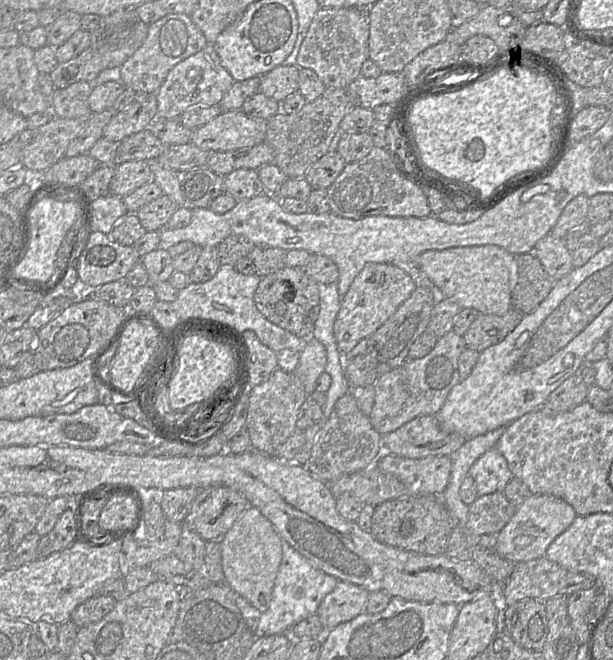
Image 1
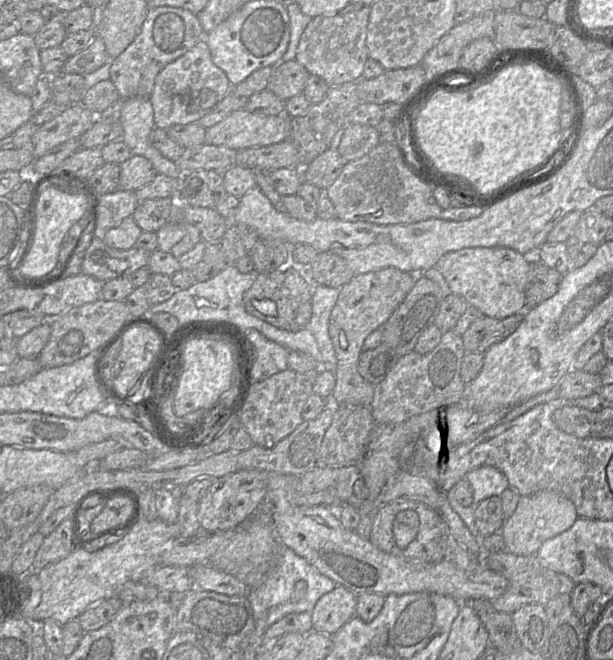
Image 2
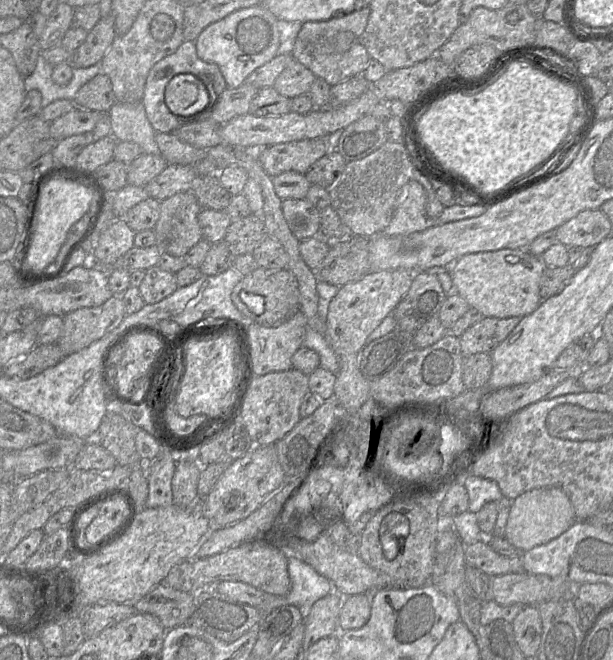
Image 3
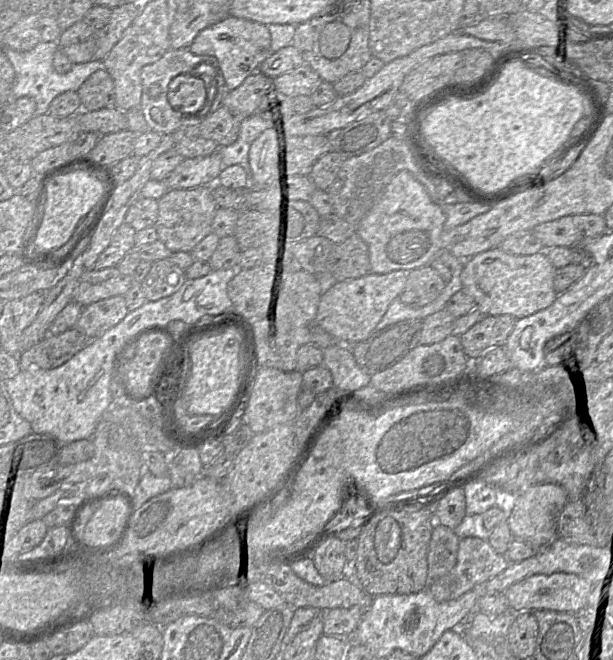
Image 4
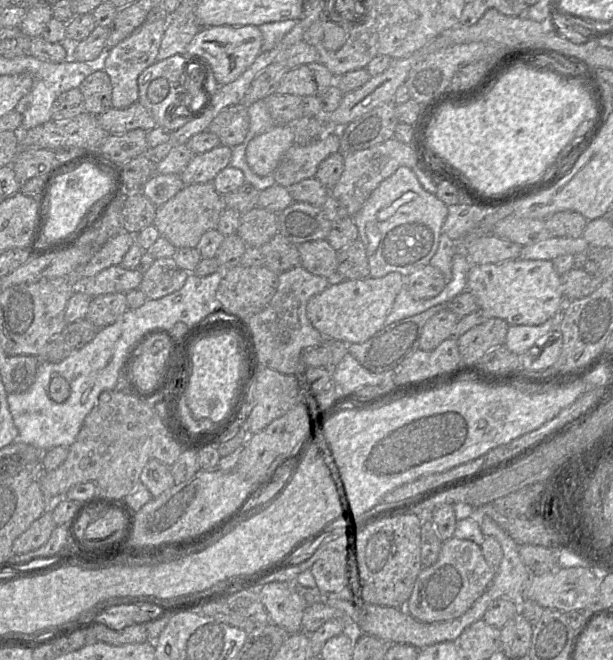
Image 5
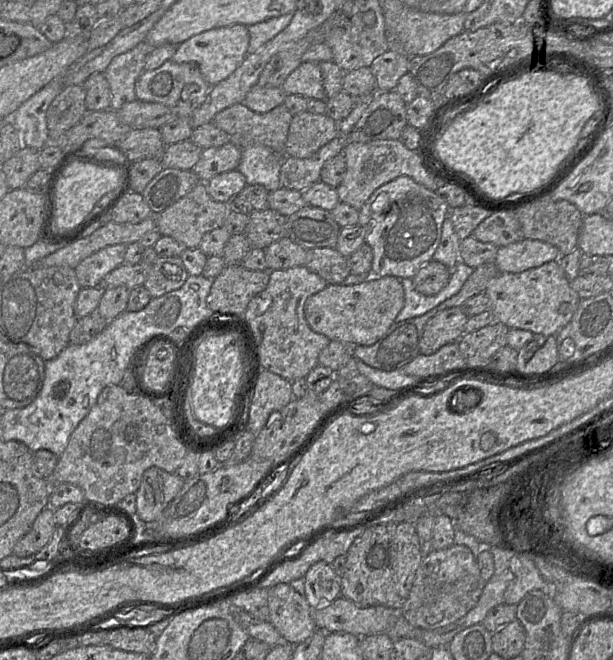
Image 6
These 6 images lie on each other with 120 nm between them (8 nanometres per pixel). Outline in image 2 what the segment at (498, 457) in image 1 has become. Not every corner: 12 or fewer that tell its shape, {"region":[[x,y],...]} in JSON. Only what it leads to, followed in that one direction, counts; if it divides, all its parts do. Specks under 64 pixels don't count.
{"region":[[493,466],[469,472],[473,504],[500,496],[507,477]]}

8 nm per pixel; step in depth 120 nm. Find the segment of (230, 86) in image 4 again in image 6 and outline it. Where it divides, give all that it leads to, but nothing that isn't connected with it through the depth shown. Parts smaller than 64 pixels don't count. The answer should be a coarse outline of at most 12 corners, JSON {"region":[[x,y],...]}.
{"region":[[247,26],[213,28],[185,40],[171,58],[194,63],[214,86],[247,56]]}

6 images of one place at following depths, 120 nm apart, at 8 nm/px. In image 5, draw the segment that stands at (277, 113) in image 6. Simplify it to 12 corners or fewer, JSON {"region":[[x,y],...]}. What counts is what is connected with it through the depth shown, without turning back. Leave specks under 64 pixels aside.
{"region":[[248,107],[223,109],[208,130],[221,145],[234,148],[249,127]]}

